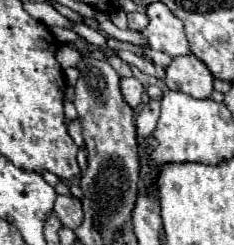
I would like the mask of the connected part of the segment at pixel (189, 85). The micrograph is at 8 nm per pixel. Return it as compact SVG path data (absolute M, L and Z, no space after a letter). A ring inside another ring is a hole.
M193 54L173 58L173 62L167 66L165 82L167 82L169 90L185 92L185 94L199 98L199 100L209 98L211 92L213 92L211 72Z

